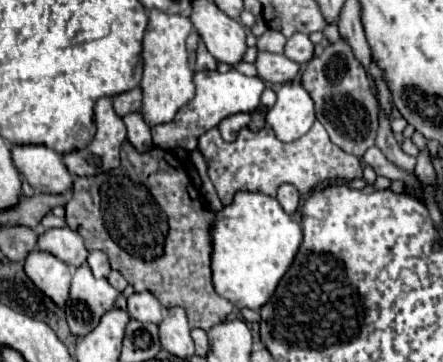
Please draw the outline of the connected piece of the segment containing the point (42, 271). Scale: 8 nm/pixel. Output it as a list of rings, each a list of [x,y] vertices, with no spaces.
[[[34,250],[28,258],[26,258],[26,266],[24,266],[28,278],[48,296],[54,300],[56,306],[64,306],[66,298],[68,298],[68,290],[70,290],[70,268],[60,262],[58,258],[54,258],[52,254]]]

